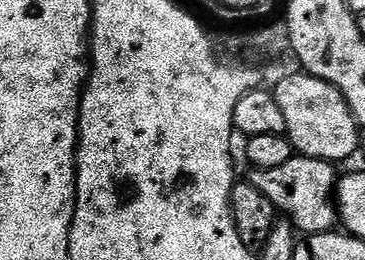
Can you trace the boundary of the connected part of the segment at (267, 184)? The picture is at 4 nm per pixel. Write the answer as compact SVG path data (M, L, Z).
M294 154L287 165L278 165L275 169L250 170L247 179L302 236L328 235L336 228L333 226L339 223L335 198L339 178L337 170L334 164L322 159Z

